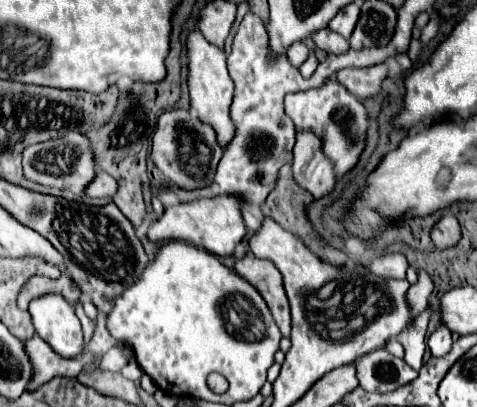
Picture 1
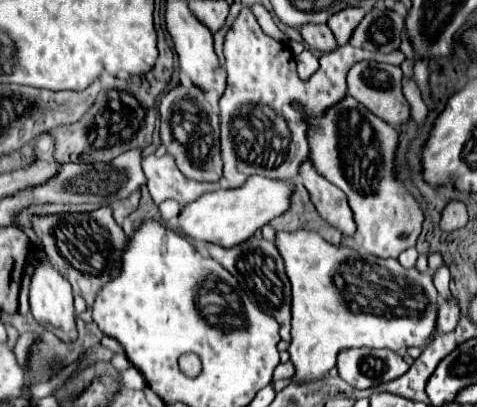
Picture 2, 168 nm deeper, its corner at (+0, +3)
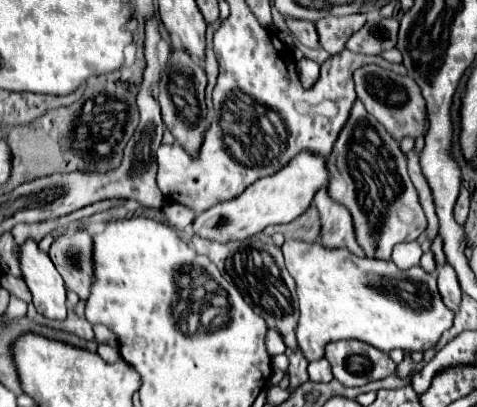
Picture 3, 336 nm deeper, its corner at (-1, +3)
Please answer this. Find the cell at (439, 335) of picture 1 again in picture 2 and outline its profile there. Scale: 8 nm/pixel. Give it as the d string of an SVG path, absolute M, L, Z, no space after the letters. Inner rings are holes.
M456 299L444 301L438 309L438 331L450 333L458 325L458 315L460 315L458 301Z

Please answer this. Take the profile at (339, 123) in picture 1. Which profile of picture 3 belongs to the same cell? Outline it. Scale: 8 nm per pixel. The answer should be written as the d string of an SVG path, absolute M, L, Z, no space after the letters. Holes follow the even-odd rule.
M359 99L327 161L329 195L351 211L357 241L367 257L391 259L391 251L397 243L415 241L427 229L427 217L419 203L417 189L407 173L407 157L387 129L375 117L369 117Z

